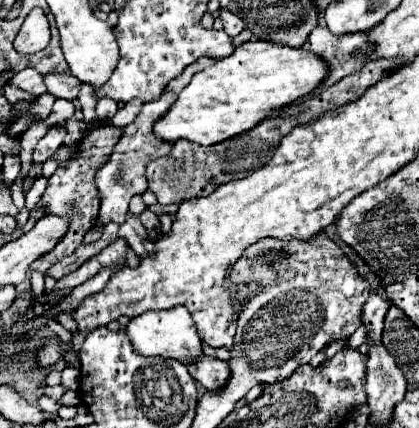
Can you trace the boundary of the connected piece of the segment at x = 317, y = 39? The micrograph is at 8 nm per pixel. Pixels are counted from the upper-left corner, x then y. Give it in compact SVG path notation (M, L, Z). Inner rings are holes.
M321 21L319 27L315 27L315 31L311 31L303 49L321 55L329 63L329 75L323 81L323 85L311 93L311 95L315 95L323 87L331 87L335 81L339 81L363 67L363 61L355 59L355 51L367 51L367 33L333 35Z

